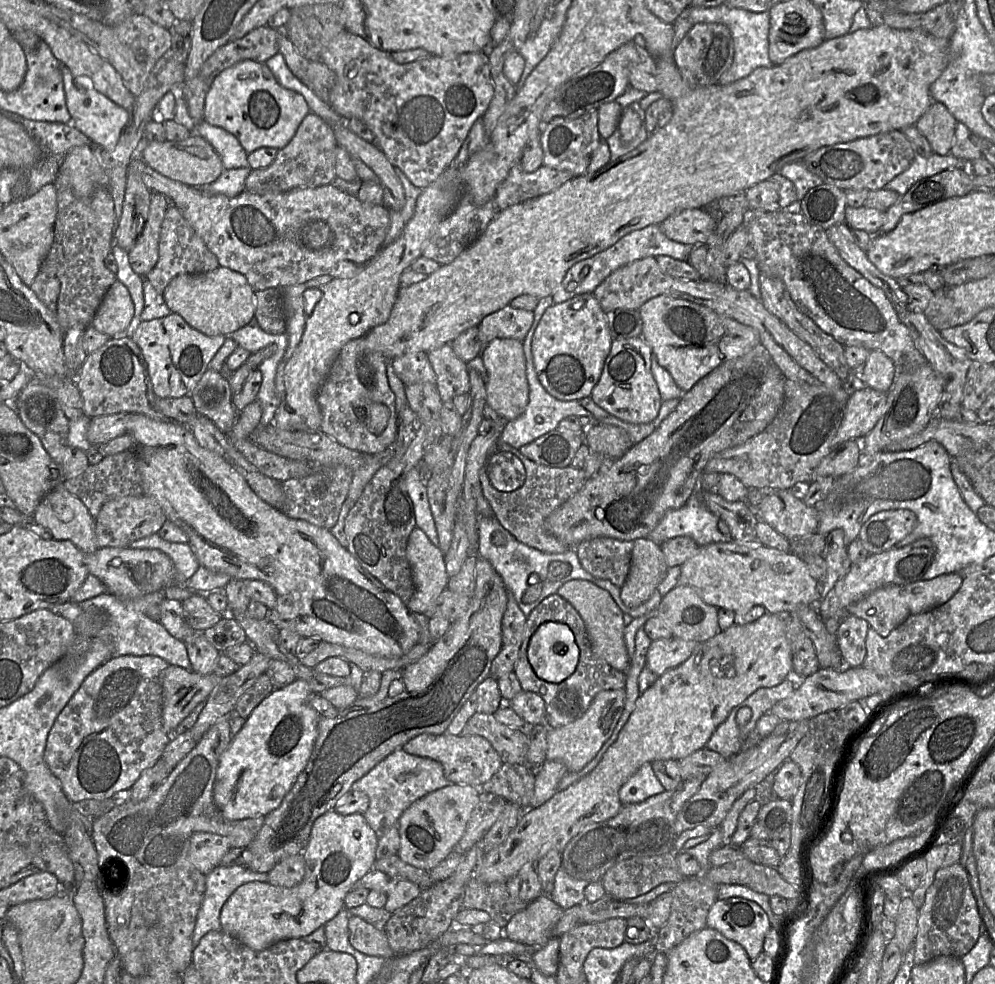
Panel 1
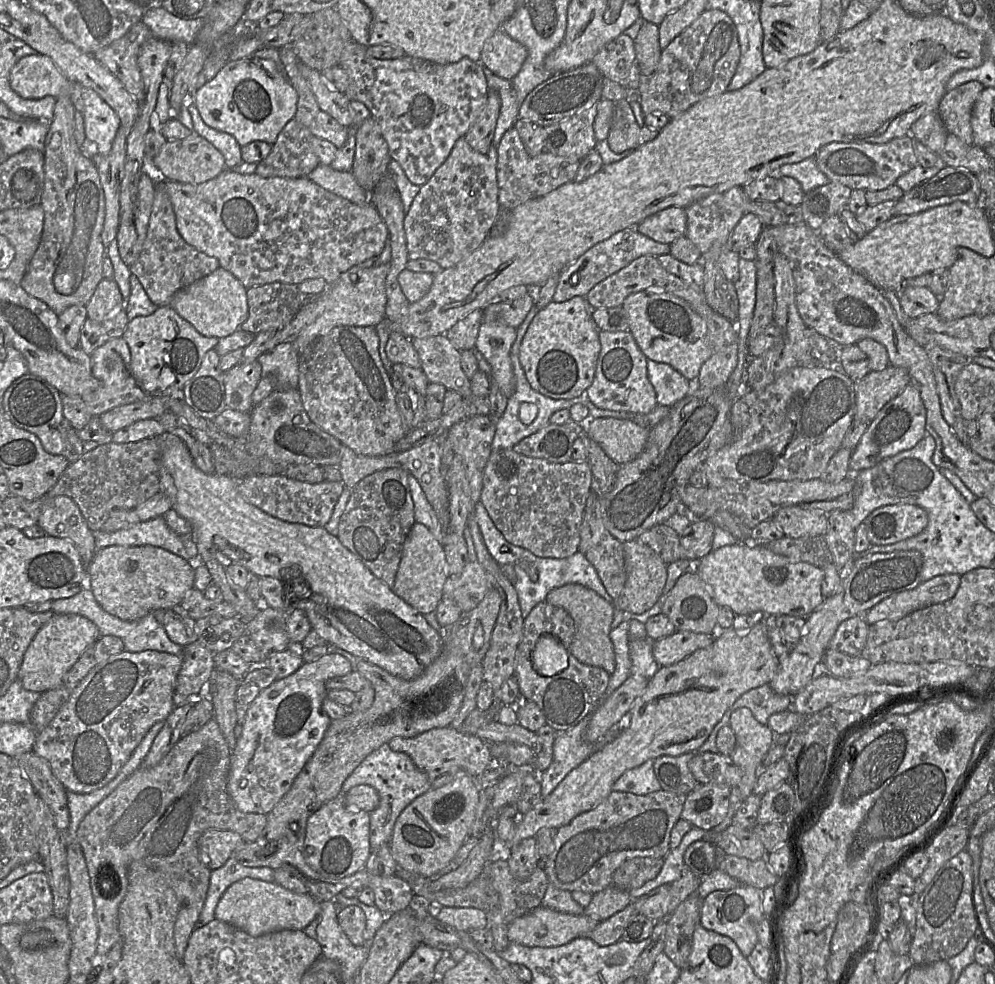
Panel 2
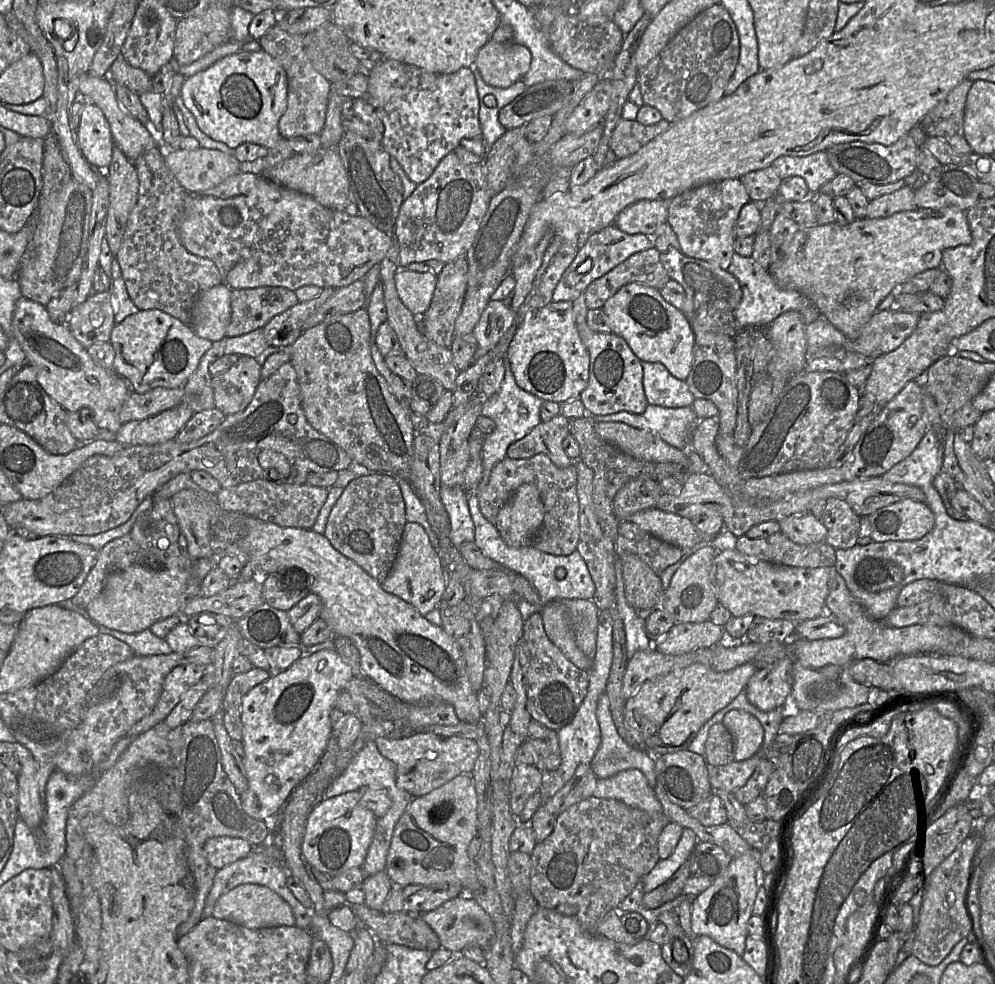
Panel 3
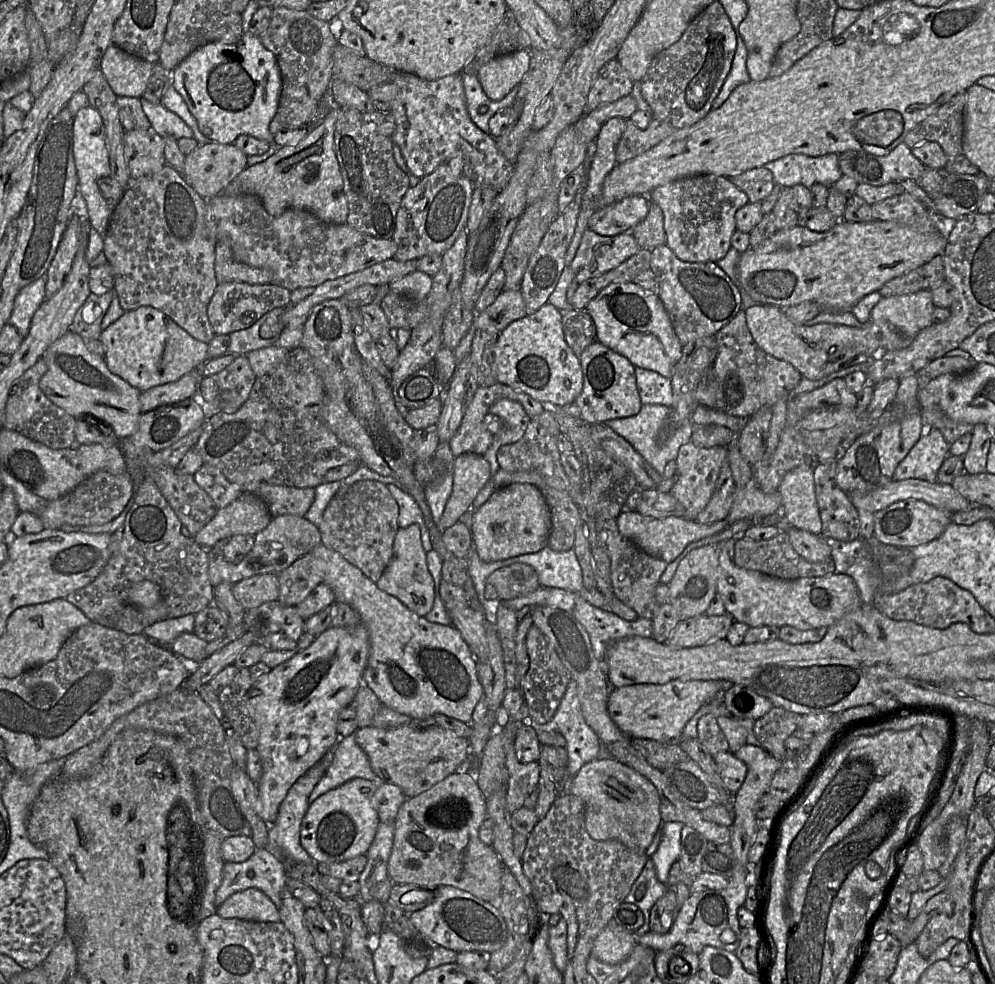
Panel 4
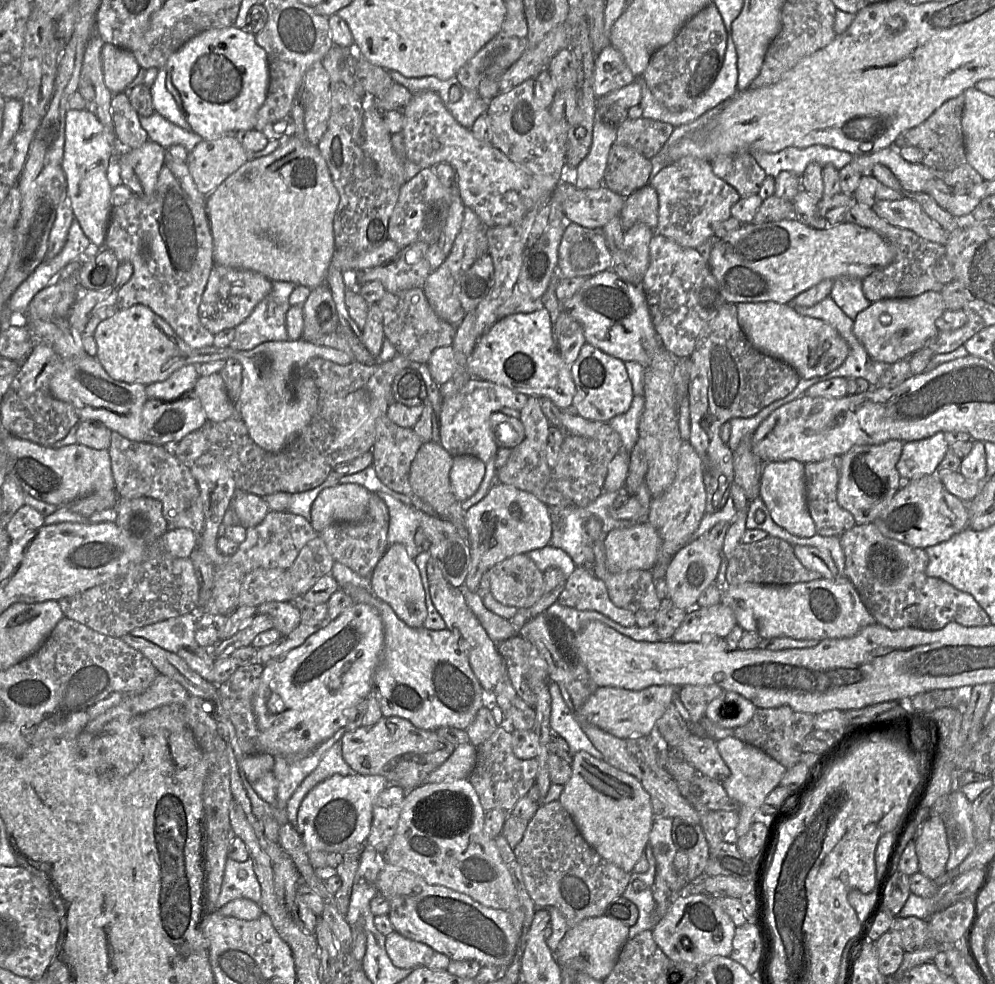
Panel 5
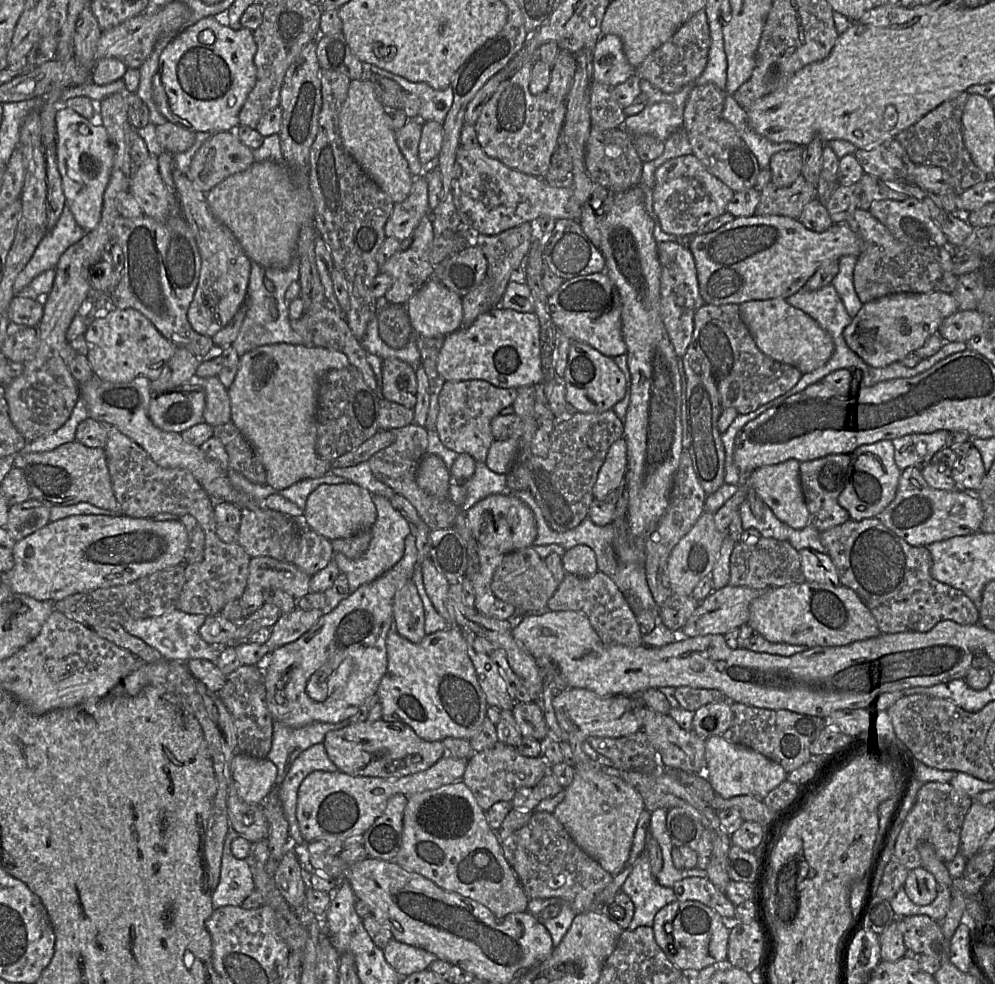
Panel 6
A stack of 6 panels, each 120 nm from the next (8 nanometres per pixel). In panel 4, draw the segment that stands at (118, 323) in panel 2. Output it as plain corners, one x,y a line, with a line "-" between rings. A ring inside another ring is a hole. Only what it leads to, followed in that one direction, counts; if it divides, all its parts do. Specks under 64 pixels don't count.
114,290
96,295
90,293
86,301
76,312
70,331
85,341
99,339
102,333
101,322
113,299

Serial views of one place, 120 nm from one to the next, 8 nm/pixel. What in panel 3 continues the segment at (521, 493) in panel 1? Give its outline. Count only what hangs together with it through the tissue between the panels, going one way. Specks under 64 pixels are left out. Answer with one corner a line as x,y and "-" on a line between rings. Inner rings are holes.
537,454
528,459
505,457
491,470
488,483
476,490
480,511
484,517
495,524
500,509
509,502
522,484
534,484
544,506
544,519
541,527
532,538
530,545
543,552
568,556
577,550
580,536
579,499
577,495
577,472
572,461
566,468
557,467
547,456

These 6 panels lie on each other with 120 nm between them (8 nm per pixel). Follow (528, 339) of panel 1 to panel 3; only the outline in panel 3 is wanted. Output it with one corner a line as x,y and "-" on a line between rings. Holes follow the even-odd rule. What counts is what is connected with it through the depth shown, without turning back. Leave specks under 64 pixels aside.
503,358
505,376
500,390
491,397
488,397
481,408
481,416
492,419
495,428
489,435
486,435
482,448
483,476
479,488
483,488
489,481
493,467
506,457
508,447
525,437
535,426
541,423
540,408
543,400
521,389
513,375
509,360

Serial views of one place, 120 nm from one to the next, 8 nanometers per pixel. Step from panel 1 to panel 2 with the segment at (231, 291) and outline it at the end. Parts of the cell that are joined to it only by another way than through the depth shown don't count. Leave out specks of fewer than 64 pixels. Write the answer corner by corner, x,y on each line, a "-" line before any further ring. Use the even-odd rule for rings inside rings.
219,267
213,273
175,293
170,308
203,336
222,339
240,330
248,317
247,289
230,272

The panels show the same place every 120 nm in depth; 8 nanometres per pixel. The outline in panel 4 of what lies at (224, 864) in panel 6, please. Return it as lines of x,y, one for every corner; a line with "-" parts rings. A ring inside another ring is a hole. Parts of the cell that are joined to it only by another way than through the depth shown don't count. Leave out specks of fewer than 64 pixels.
256,848
252,856
242,863
225,862
222,883
216,892
215,905
218,908
236,892
256,888
266,894
279,909
287,881
284,862
267,849

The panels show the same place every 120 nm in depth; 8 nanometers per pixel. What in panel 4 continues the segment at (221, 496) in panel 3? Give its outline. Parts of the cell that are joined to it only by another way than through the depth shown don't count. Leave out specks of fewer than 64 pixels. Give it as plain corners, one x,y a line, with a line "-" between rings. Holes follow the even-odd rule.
261,483
254,493
266,503
272,517
304,517
314,501
315,488
299,489

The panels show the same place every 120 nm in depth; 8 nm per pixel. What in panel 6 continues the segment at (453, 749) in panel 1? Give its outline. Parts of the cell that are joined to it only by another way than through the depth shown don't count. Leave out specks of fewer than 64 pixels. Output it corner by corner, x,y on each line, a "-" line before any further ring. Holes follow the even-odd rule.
383,720
351,723
326,733
322,742
329,759
339,771
351,776
398,779
427,770
446,756
441,741
425,741
411,727

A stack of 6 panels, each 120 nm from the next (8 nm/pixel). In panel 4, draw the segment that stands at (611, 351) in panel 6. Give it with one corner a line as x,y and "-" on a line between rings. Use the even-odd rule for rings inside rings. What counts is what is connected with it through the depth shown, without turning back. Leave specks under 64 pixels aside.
633,282
613,283
602,289
584,309
593,319
596,327
596,341
626,357
635,367
655,371
670,379
674,367
680,360
682,348
671,320
659,297
645,291

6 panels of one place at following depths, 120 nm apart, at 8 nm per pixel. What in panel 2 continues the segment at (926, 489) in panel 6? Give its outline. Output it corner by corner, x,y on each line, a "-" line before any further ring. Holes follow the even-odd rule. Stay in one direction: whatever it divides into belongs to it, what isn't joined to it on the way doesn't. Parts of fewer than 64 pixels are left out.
913,504
887,505
872,511
863,523
871,545
888,545
921,533
928,525
928,514
923,508

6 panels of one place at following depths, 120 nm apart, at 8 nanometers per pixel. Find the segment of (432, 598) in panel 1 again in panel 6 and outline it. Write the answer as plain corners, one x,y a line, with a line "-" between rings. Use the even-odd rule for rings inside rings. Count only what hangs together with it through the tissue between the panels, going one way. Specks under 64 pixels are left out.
408,581
394,597
393,625
396,631
412,643
424,638
424,608
417,588

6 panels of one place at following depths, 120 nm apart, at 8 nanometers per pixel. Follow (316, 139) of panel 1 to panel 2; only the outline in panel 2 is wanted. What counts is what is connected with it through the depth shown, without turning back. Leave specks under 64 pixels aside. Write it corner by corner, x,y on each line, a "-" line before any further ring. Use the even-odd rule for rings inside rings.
290,120
272,145
268,157
257,164
255,174
263,178
305,178
320,165
312,148
311,132

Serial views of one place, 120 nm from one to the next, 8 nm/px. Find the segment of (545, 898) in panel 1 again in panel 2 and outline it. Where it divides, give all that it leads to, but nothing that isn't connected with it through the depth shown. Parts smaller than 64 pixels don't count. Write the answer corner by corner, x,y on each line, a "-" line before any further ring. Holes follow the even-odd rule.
540,905
515,918
508,925
507,937
510,943
528,947
561,946
589,935
599,923
584,914
575,916

